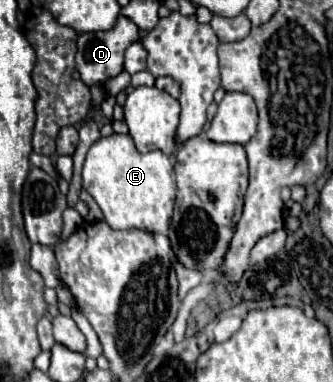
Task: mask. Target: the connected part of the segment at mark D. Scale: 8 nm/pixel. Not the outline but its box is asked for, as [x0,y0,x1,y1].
[76,16,140,84]

